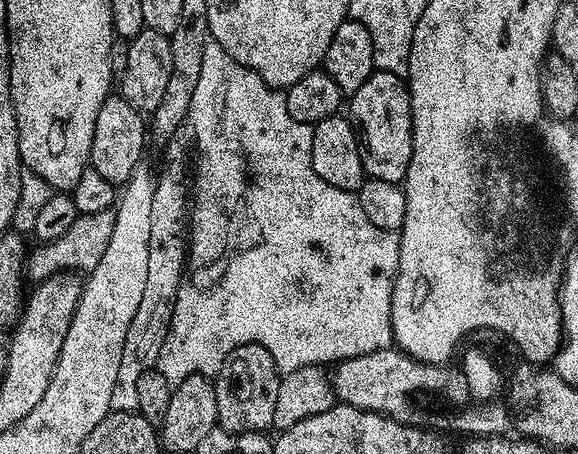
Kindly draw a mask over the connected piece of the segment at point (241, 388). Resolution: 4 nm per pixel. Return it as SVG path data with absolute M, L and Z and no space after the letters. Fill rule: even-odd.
M242 344L229 353L214 379L219 428L229 433L259 433L272 427L275 400L282 390L281 374L275 367L274 356L260 344Z

